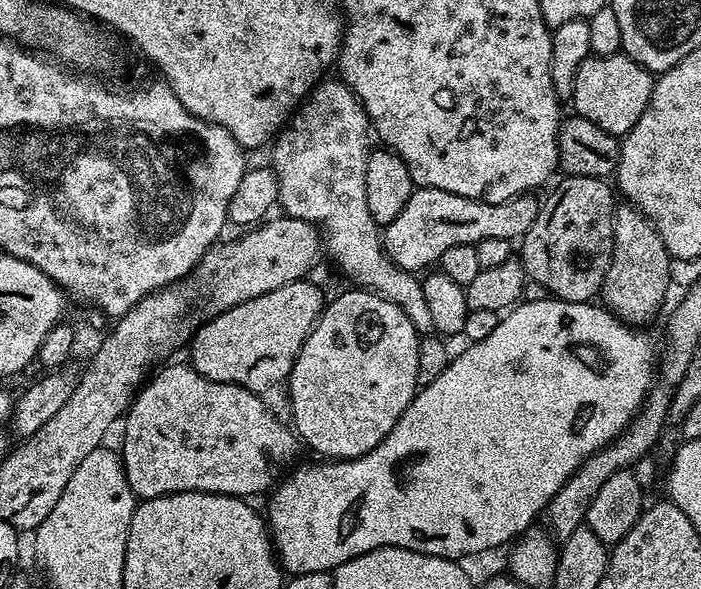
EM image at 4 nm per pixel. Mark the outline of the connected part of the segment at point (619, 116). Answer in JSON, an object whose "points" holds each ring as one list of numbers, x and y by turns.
{"points":[[593,56,578,66,578,74,574,78,570,103,573,104,575,115,594,122,594,126,602,126,610,135,623,138,628,131,642,118,646,106,650,102,653,73,634,62,629,56]]}

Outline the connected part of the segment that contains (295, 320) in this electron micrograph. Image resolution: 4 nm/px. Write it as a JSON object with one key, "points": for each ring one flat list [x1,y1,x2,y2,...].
{"points":[[308,278,295,280,233,308,217,311,216,317,202,325,197,336,195,333,191,337,192,367,208,380,237,384,257,394,267,393,267,388,275,384,283,385,305,338,311,334,326,307,319,286,310,281]]}

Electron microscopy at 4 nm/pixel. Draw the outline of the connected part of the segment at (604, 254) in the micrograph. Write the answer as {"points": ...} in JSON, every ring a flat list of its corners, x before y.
{"points":[[565,175,563,179,549,194,548,201,541,203,539,214,522,237,524,249,518,256,528,280,541,283,555,299,583,304,599,297,610,266,613,189,607,179,599,176]]}

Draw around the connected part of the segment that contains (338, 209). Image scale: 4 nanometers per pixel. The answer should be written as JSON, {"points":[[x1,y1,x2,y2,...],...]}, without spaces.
{"points":[[325,79,320,83,317,83,316,87,305,97,305,100,301,103,300,107,293,113,291,120,288,124,285,125,285,128,277,135,275,141,275,148,273,145,270,160,272,163,272,171,276,175,278,181,278,196,279,196,279,205,284,206,285,212,291,219,302,220,308,223,313,223,321,227,325,242,324,248,328,252,331,258,334,260,335,264,359,287,365,289,372,289,376,292,377,295,383,297,385,300,394,302,408,318,410,322,414,323,414,328,417,333,420,335,433,335,435,333,435,328,431,321,430,310,427,309,425,290,423,288,423,283,421,279,411,272,406,272,402,270,397,264,393,263,389,259,387,253,384,251,382,244,382,238,380,235,379,227,376,221,373,219,372,215,369,212,369,206,366,204,366,166,368,165,368,154,370,151,370,145,368,145,368,136,367,132,370,132,370,121,367,117,367,113,363,109,363,105,359,100,356,99,356,96,353,95,351,89,343,81,334,79,328,80]]}

